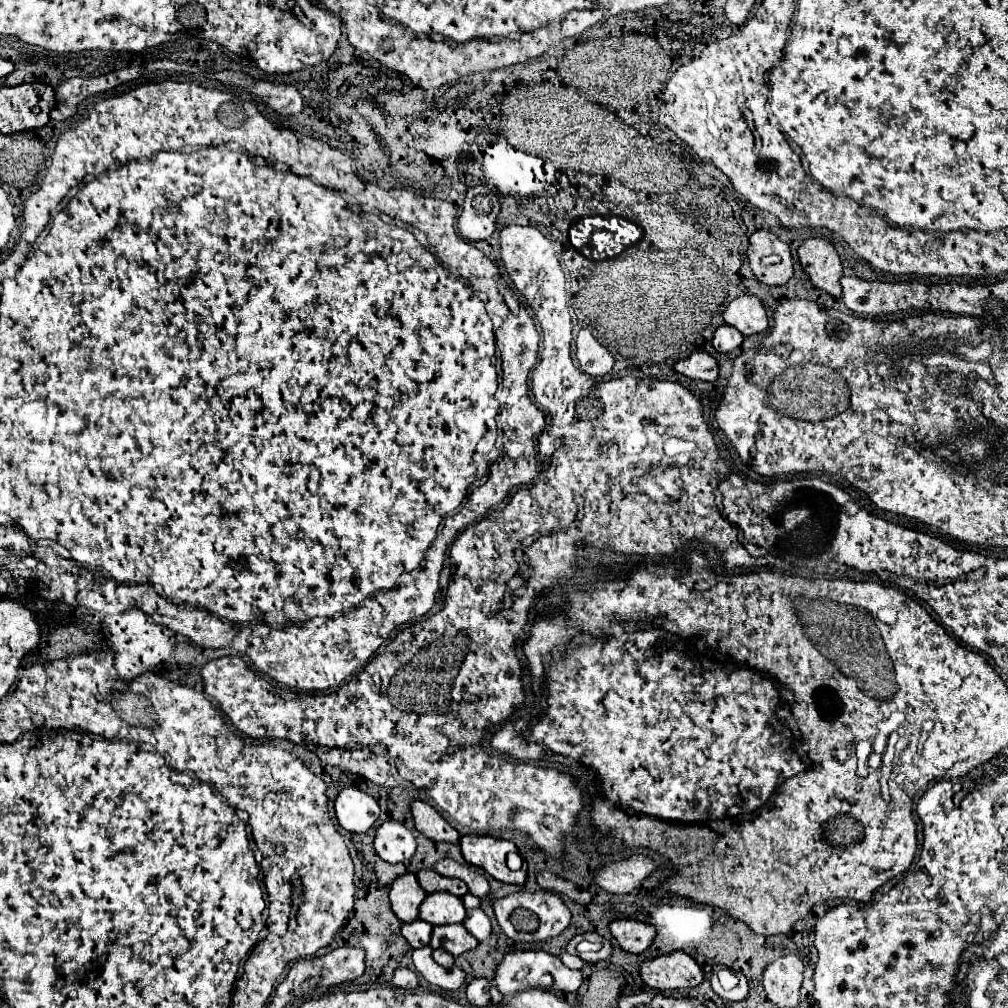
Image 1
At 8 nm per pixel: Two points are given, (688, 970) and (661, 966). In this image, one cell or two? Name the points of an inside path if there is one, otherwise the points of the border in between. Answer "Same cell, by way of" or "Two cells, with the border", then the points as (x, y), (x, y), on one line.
Same cell, by way of (674, 975)

